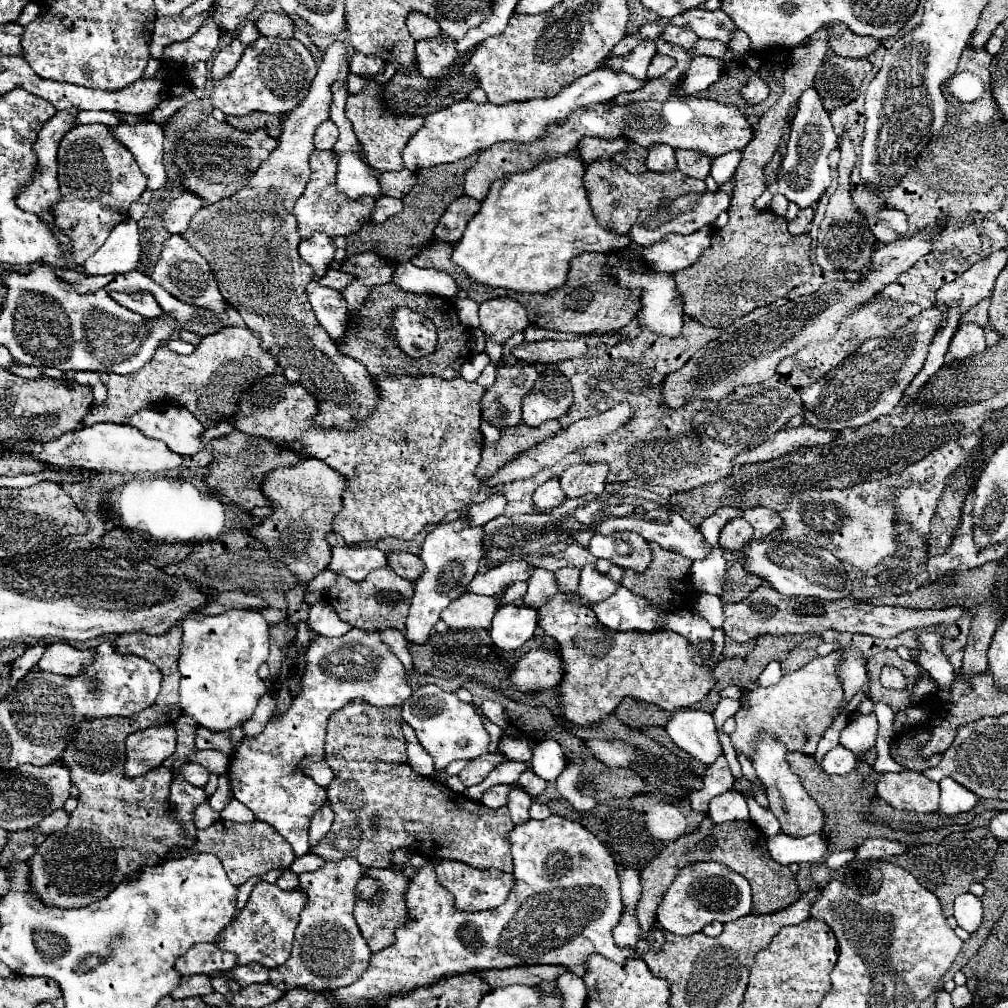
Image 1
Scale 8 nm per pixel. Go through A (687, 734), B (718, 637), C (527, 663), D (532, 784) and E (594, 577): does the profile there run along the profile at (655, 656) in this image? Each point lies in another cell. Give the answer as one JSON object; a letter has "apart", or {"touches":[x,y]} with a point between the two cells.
{"A":{"touches":[682,708]},"B":{"touches":[709,656]},"C":{"touches":[563,668]},"D":"apart","E":{"touches":[578,602]}}

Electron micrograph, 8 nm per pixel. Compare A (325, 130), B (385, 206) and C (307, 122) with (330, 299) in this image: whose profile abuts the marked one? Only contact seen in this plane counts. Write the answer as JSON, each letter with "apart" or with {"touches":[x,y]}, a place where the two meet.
{"A":"apart","B":"apart","C":{"touches":[315,315]}}

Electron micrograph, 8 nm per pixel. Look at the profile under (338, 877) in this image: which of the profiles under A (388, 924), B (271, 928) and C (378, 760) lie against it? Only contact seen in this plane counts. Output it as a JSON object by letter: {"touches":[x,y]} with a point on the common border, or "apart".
{"A":{"touches":[360,929]},"B":{"touches":[295,928]},"C":{"touches":[347,857]}}

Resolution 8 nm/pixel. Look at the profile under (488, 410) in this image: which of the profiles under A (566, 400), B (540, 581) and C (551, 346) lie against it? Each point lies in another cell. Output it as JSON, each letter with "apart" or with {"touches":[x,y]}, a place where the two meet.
{"A":{"touches":[524,398]},"B":"apart","C":{"touches":[527,363]}}

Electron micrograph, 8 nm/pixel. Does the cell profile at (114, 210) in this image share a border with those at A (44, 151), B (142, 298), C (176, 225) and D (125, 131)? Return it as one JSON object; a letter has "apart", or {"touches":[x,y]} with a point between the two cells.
{"A":{"touches":[57,167]},"B":"apart","C":"apart","D":{"touches":[132,155]}}

